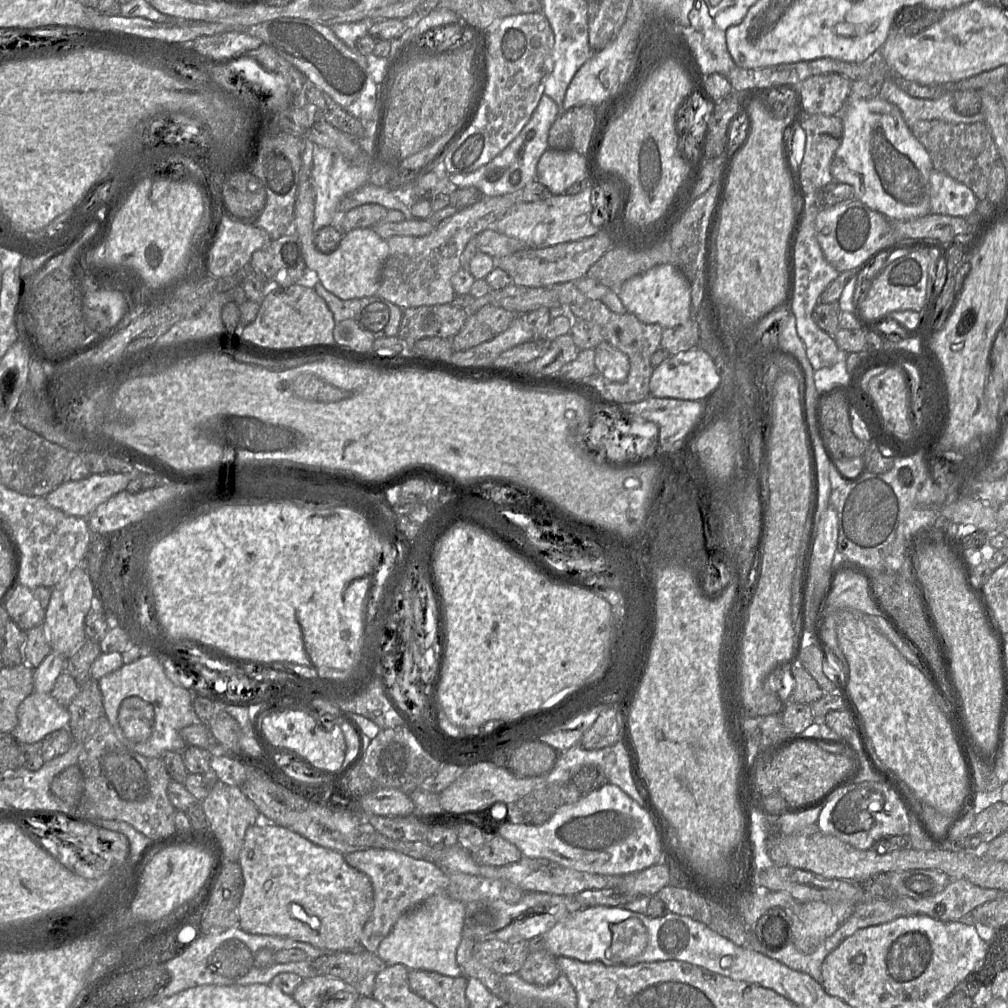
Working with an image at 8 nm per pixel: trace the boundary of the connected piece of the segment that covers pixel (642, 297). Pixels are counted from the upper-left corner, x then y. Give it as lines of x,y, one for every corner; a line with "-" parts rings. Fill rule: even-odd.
672,264
656,265
645,273
636,275
618,289
618,296
627,312
645,324
658,324
674,328
691,318
691,287
684,274

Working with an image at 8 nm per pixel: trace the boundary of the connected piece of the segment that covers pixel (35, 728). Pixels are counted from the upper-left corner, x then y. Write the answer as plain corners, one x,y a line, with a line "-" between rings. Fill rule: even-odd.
33,692
17,709
18,723
11,735
19,744
42,742
49,734
67,728
70,714
49,694

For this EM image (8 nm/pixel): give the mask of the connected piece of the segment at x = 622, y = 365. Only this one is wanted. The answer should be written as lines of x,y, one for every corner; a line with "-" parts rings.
605,341
594,350
596,372
611,382
624,382
630,369
627,355

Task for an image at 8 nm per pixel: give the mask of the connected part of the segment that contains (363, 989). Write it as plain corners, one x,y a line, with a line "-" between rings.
366,950
330,952
310,961
317,976
340,979
365,997
372,996
376,976
387,967
377,953

